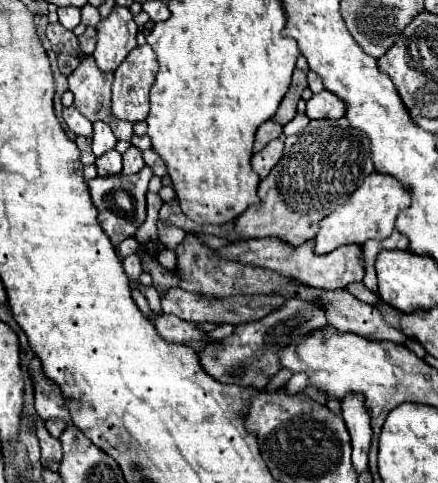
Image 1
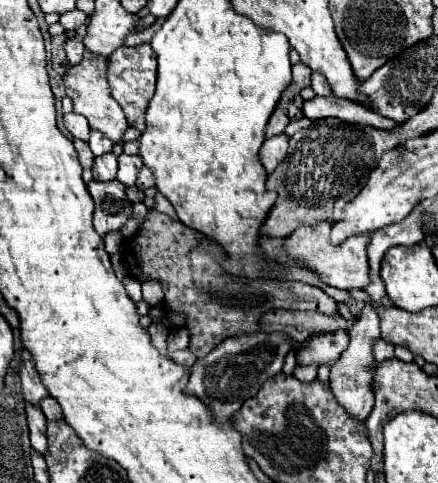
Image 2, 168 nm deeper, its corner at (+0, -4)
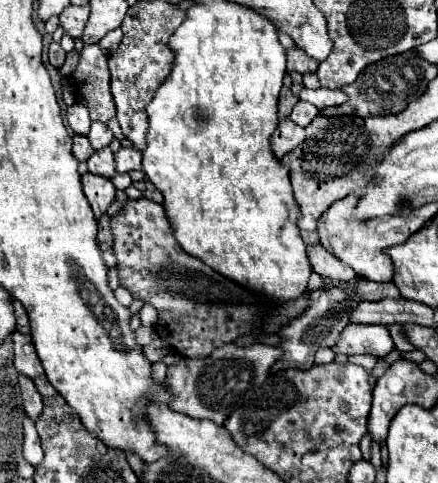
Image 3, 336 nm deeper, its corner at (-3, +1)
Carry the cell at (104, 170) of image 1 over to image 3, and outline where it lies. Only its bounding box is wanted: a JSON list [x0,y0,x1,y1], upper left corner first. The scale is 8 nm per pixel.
[87,148,115,178]

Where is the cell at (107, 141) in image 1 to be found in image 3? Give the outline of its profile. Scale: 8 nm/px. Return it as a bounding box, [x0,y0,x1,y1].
[87,122,113,150]

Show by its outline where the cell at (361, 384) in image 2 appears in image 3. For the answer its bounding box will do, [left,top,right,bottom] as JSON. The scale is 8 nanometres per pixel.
[349,354,377,388]

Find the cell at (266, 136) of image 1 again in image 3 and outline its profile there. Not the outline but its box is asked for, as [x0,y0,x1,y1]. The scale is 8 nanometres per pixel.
[279,88,299,118]

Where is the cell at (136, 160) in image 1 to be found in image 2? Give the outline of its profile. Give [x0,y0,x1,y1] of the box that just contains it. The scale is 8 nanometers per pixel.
[116,153,142,187]

